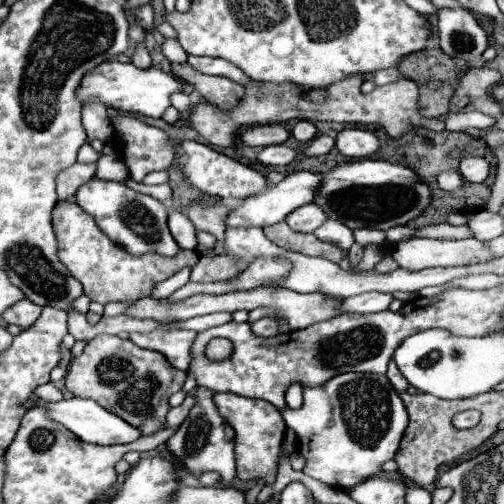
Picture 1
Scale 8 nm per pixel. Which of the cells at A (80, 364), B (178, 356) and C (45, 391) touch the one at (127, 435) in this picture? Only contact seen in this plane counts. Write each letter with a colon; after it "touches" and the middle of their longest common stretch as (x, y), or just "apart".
A: touches (110, 411)
B: apart
C: touches (51, 401)

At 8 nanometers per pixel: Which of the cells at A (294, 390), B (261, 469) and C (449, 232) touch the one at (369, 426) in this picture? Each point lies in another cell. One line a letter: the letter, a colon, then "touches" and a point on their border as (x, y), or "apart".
A: touches (301, 401)
B: touches (283, 419)
C: apart

